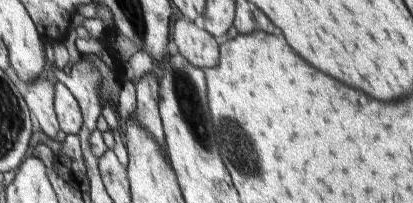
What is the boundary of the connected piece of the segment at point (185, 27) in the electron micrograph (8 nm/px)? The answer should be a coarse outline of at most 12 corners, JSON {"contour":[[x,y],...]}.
{"contour":[[178,19],[179,53],[201,69],[219,65],[219,45],[201,23]]}

